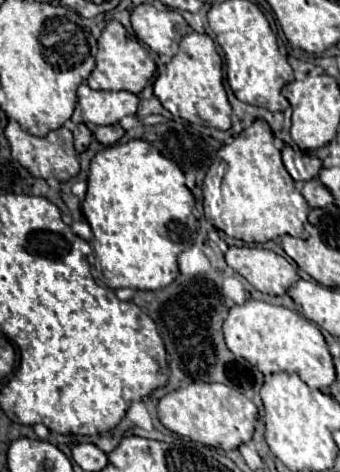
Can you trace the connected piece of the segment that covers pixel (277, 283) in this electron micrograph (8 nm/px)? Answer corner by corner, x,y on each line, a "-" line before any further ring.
229,246
224,253
225,262
241,274
245,290
245,282
257,288
263,294
285,294
289,286
299,280
297,268
287,262
283,256
265,250
265,248
249,248
249,246

